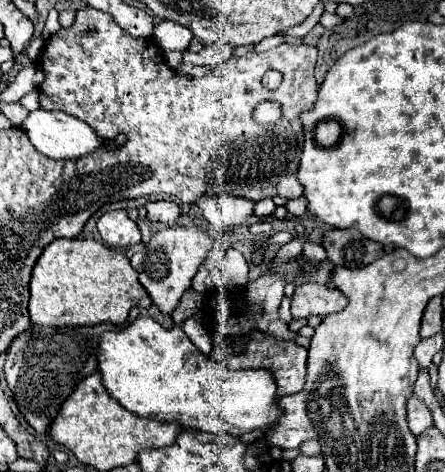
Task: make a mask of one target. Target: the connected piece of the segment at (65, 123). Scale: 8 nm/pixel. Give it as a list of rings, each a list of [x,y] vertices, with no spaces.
[[[37,109],[37,111],[31,111],[25,121],[21,123],[21,129],[25,131],[25,135],[29,137],[29,141],[33,143],[33,147],[51,157],[51,159],[77,159],[77,157],[83,157],[95,149],[99,149],[101,145],[103,147],[109,147],[109,145],[115,145],[119,147],[121,143],[125,143],[125,135],[119,135],[113,143],[105,141],[105,139],[99,139],[95,135],[95,131],[81,119],[73,117],[73,115],[67,115],[63,111],[43,111],[43,109]]]

